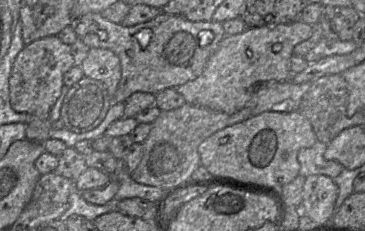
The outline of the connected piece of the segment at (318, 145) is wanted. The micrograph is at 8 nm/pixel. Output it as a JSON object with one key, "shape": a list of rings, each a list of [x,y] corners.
{"shape":[[[316,141],[311,147],[301,149],[297,159],[300,165],[299,175],[326,175],[332,179],[343,171],[343,166],[332,160],[326,160],[323,154],[328,143]]]}

